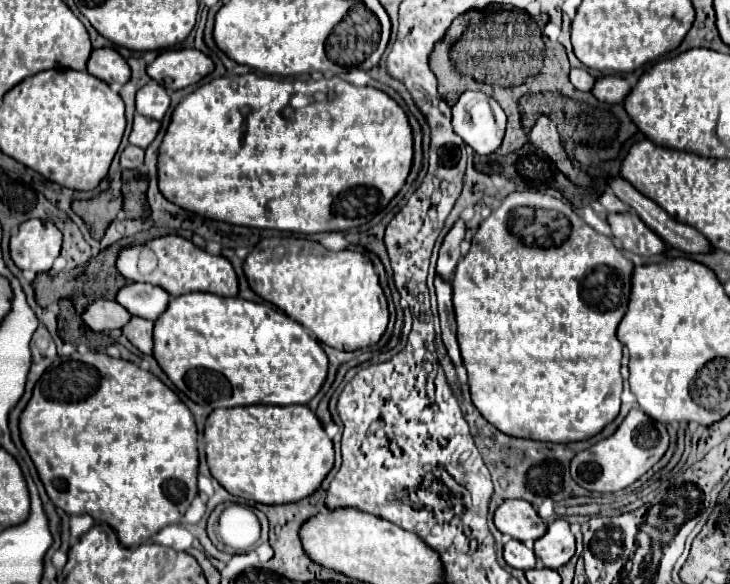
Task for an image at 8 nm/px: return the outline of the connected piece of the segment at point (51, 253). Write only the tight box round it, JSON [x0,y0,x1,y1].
[11,220,61,272]

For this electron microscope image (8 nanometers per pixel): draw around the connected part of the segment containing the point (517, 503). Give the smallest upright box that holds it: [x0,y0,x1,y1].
[493,500,547,549]

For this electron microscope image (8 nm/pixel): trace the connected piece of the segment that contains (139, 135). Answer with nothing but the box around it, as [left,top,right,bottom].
[129,114,161,150]

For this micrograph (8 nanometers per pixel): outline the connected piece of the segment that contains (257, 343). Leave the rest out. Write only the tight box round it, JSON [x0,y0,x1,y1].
[153,292,327,408]

